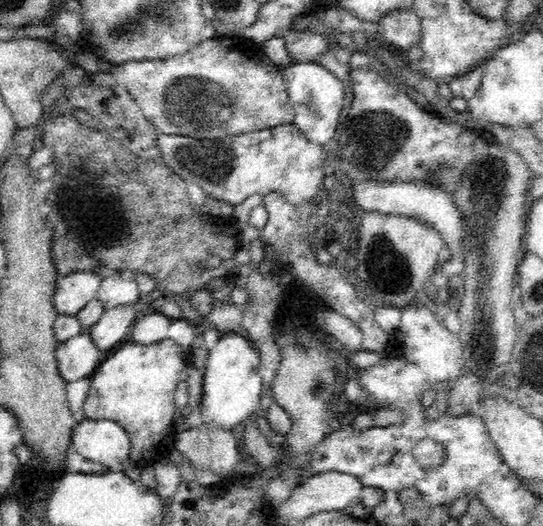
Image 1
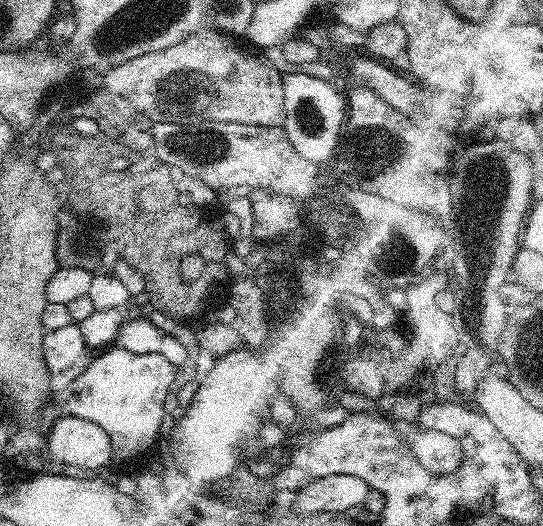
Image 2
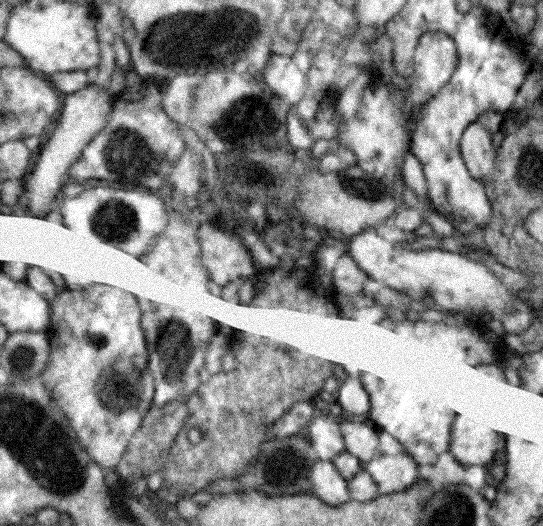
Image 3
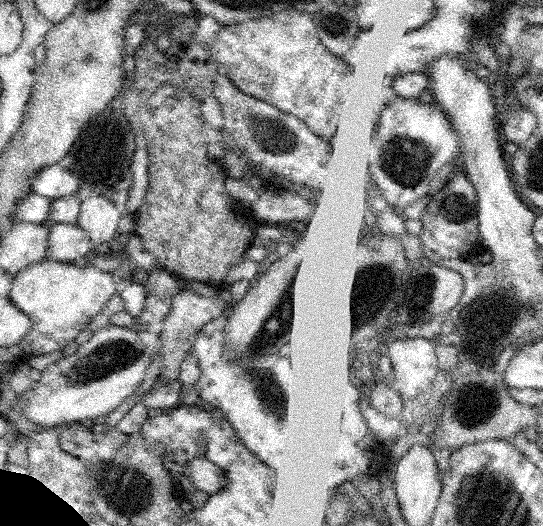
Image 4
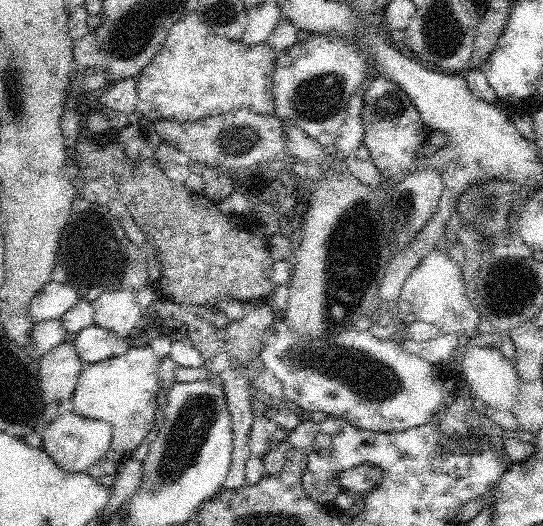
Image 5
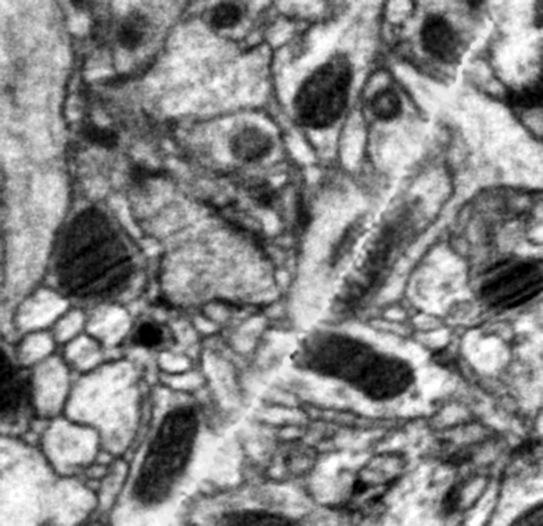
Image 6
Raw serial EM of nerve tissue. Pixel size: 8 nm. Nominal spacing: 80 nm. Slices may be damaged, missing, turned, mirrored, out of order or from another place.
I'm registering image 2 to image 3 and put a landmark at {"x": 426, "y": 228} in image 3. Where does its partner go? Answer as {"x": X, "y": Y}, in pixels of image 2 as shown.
{"x": 269, "y": 419}

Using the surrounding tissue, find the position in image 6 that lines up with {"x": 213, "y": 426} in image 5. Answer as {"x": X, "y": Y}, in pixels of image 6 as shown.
{"x": 198, "y": 435}

